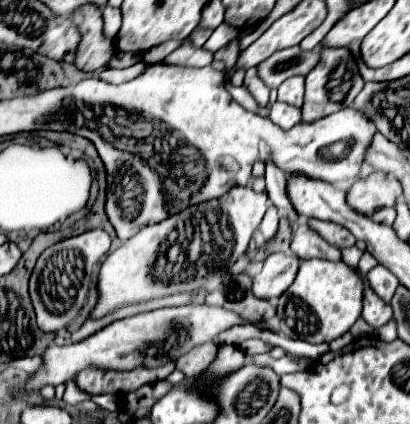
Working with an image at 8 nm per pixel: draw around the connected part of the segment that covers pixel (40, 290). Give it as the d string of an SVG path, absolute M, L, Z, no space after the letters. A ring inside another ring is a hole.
M90 230L74 238L66 238L48 250L40 254L32 278L30 278L30 298L38 316L38 326L44 332L64 330L82 310L90 280L92 280L92 268L96 262L100 262L108 252L108 234L104 230Z

